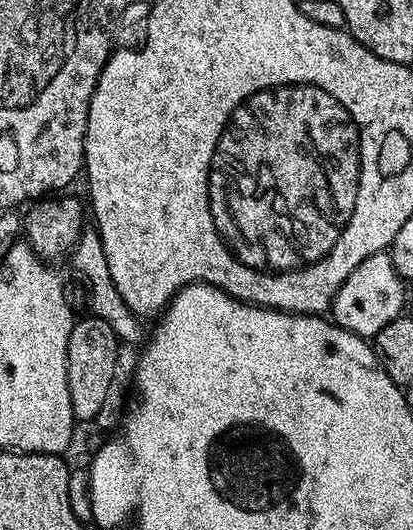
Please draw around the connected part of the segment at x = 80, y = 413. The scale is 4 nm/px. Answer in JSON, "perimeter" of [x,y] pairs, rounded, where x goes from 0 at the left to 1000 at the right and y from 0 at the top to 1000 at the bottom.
{"perimeter":[[[211,596],[186,602],[165,634],[160,692],[165,694],[165,743],[174,777],[191,798],[228,791],[257,762],[286,687],[291,640],[249,600]]]}

